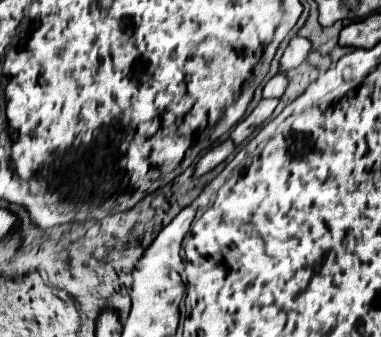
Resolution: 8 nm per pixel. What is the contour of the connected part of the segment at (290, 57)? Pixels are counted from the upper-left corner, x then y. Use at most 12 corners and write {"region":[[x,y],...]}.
{"region":[[295,36],[289,42],[281,68],[297,68],[307,58],[311,42]]}

